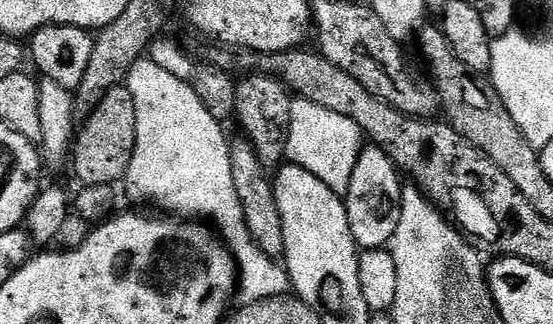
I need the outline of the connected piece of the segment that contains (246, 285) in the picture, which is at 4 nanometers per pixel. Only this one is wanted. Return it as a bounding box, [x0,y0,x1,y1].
[124,36,292,306]

